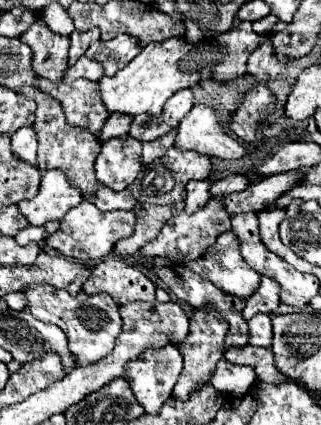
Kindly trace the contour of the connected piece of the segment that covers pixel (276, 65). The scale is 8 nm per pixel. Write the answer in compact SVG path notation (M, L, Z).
M261 36L263 38L263 44L249 56L249 62L247 62L247 70L249 74L253 74L255 78L259 78L261 82L267 82L267 80L273 80L277 78L283 68L287 66L287 60L275 60L275 54L273 54L273 46L271 46L271 36Z

